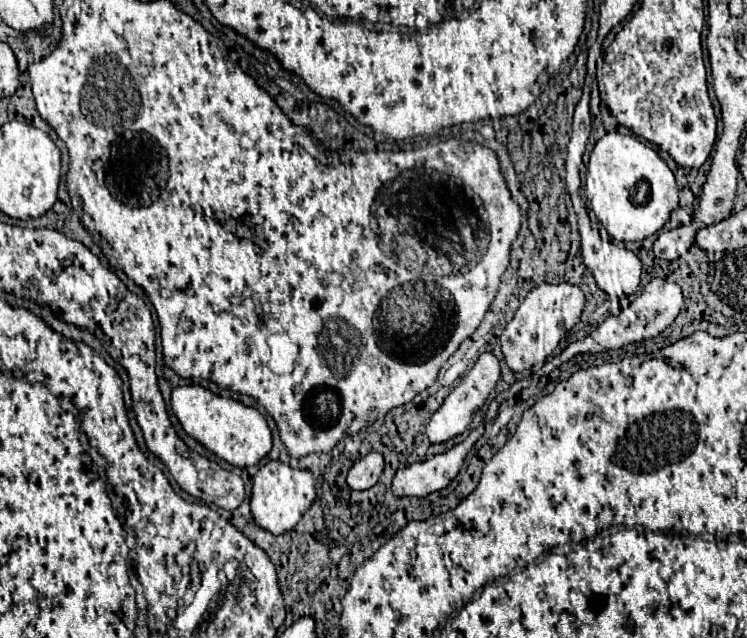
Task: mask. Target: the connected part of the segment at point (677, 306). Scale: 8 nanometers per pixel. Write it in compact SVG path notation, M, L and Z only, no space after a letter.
M662 278L650 280L650 282L644 286L644 292L642 292L634 302L630 302L628 310L622 312L622 314L620 314L620 298L610 298L610 296L608 296L608 300L610 302L610 318L604 320L604 322L602 322L592 334L588 334L582 342L571 343L561 354L547 360L544 365L544 376L549 375L554 369L579 354L618 350L618 348L622 348L622 346L626 346L626 344L630 344L630 342L642 342L642 340L648 340L648 338L658 336L666 326L670 326L670 324L676 320L676 316L678 316L680 310L682 310L682 302L684 302L684 300L682 300L680 286L674 284L674 282L662 280Z

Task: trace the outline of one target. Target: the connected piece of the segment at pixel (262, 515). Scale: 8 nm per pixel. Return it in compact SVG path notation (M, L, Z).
M270 460L254 476L250 508L256 524L278 536L292 530L298 524L298 520L314 502L314 498L316 498L316 478L310 470L296 470L280 460Z

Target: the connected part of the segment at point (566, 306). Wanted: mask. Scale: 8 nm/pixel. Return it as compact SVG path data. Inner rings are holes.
M570 282L540 284L532 288L500 336L508 368L514 372L522 372L532 370L534 364L542 364L554 352L558 340L562 340L564 334L580 322L584 304L586 304L584 292Z

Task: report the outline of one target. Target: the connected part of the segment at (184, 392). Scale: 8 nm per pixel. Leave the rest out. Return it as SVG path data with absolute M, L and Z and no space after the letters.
M178 386L172 390L172 410L186 434L202 442L218 458L234 466L254 466L272 448L272 432L266 418L252 406L244 406L234 398L224 398L204 386Z

